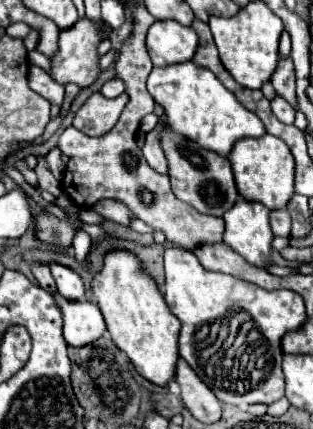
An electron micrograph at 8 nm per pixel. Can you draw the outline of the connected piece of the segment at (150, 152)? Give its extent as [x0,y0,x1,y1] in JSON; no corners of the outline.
[142,115,168,173]

